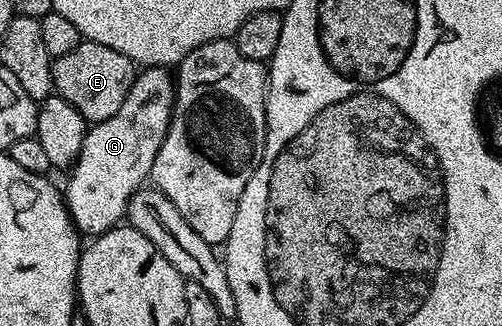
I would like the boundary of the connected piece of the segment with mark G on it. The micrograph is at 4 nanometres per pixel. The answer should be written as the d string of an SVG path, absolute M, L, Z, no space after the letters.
M149 66L136 73L129 96L125 96L125 104L121 104L109 120L101 120L88 129L79 158L70 167L67 190L65 186L67 210L80 235L98 236L124 221L127 201L148 181L153 160L171 127L174 108L172 71Z

